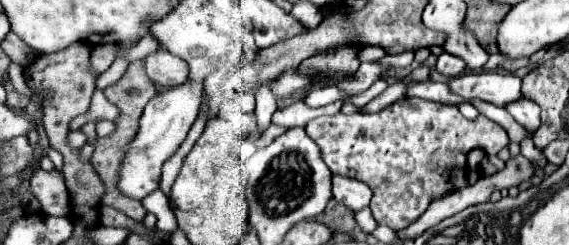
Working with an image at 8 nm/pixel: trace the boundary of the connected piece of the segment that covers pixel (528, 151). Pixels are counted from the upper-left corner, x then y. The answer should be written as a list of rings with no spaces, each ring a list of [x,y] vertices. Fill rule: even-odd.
[[[527,138],[527,140],[523,140],[523,142],[521,142],[520,153],[535,162],[535,165],[537,165],[537,171],[544,168],[547,164],[547,160],[543,156],[541,150],[536,149],[534,142],[533,140],[531,140],[531,138]]]

